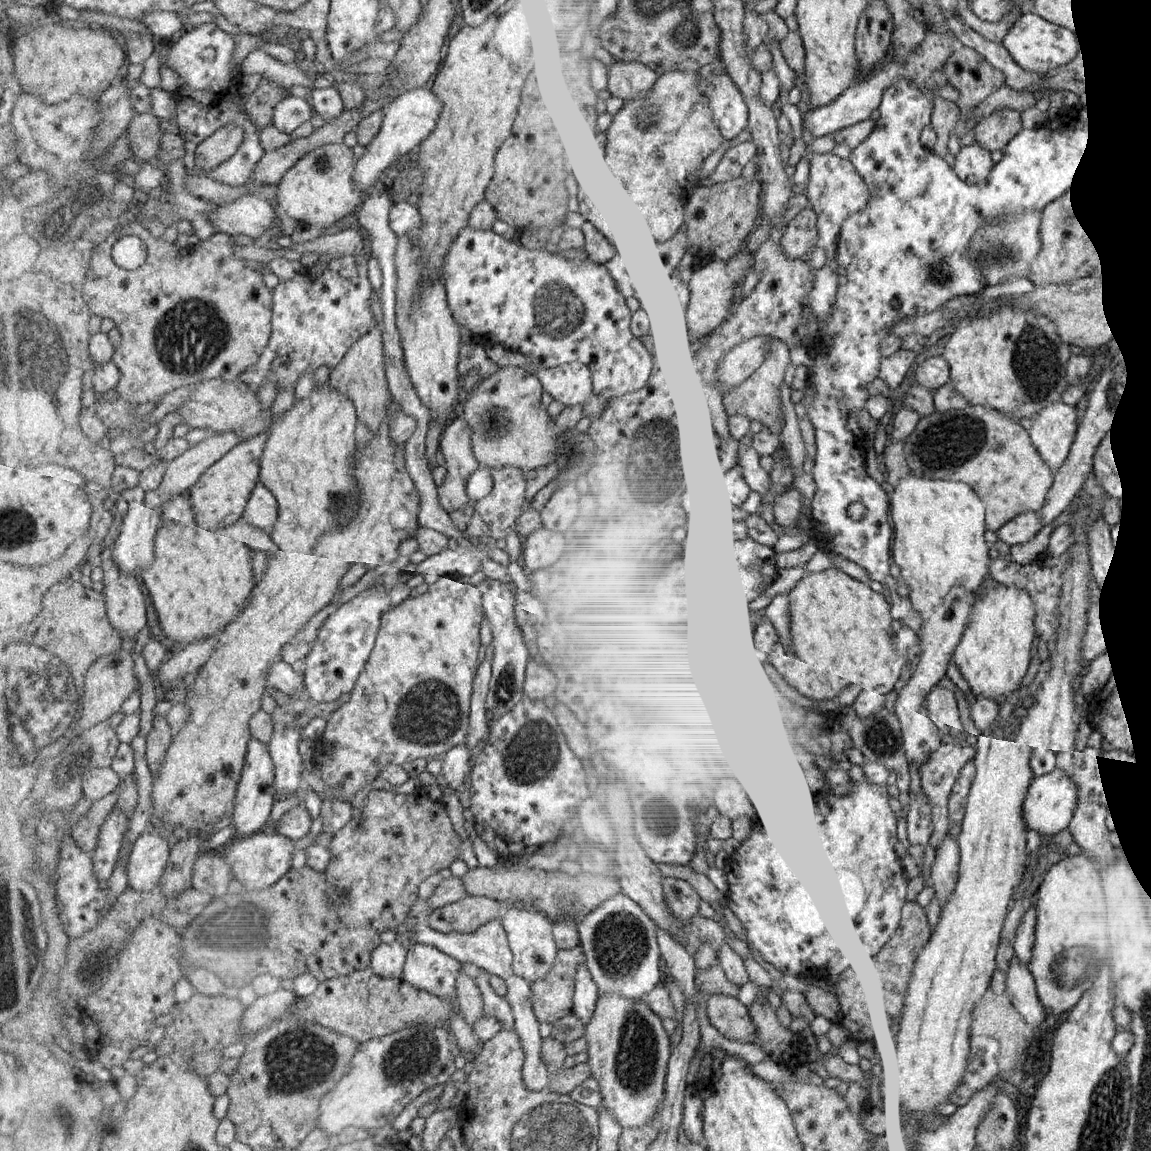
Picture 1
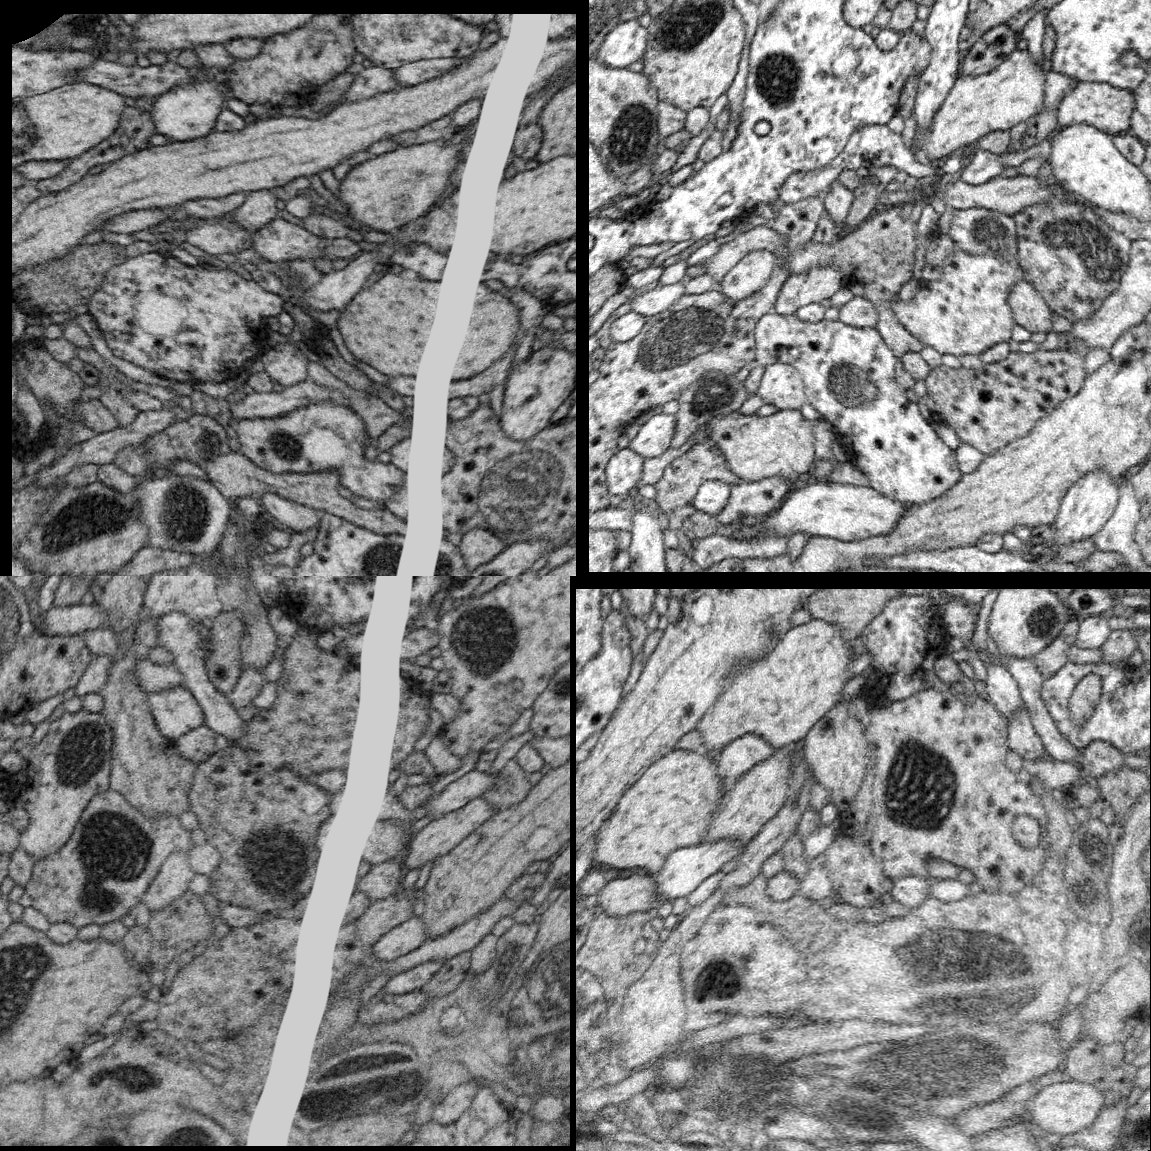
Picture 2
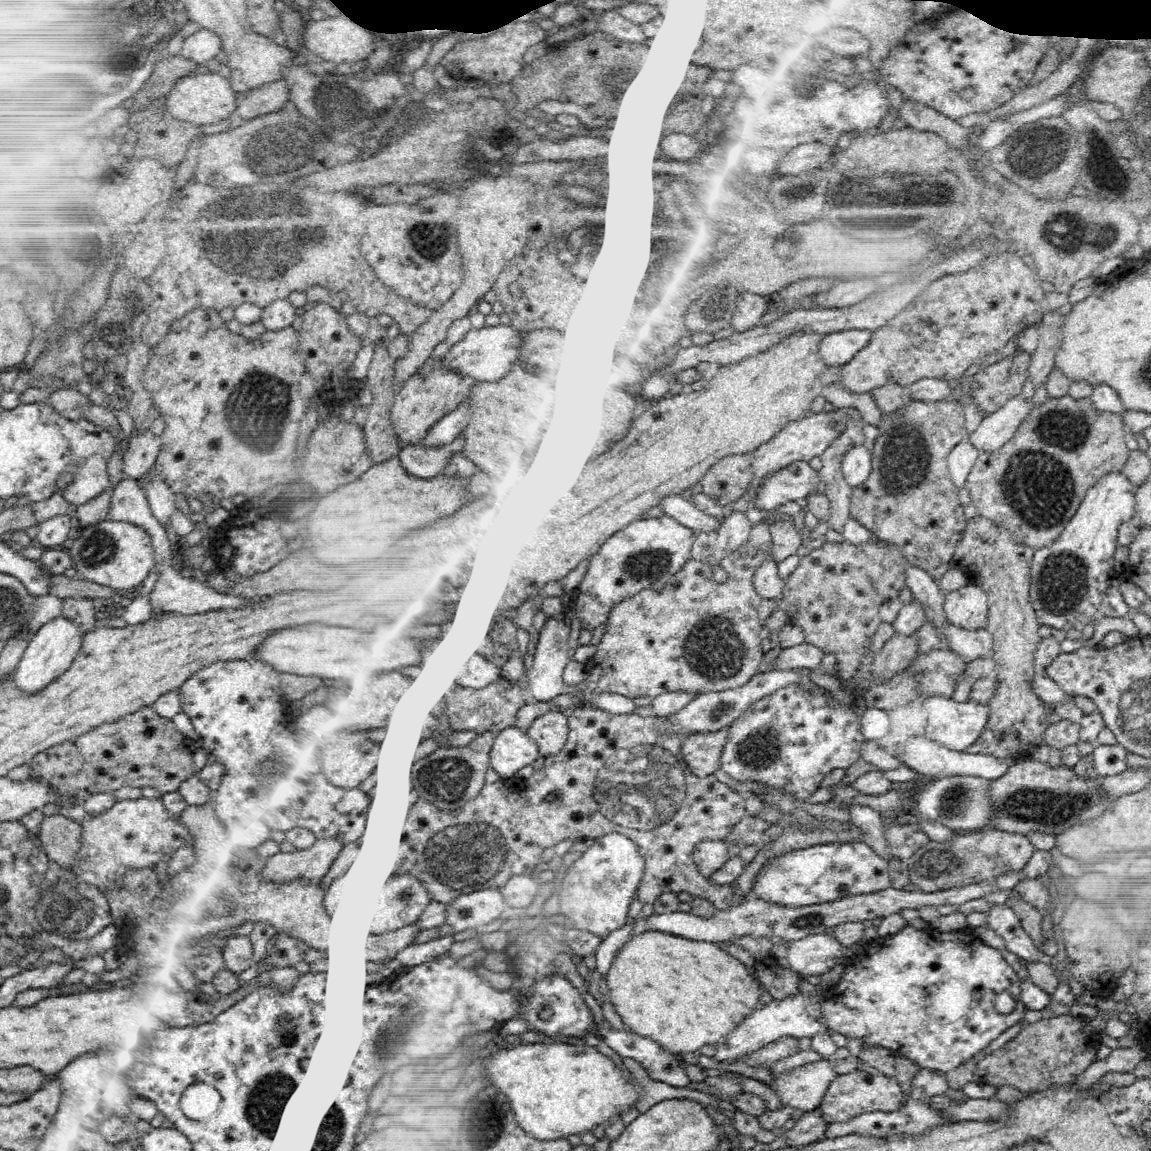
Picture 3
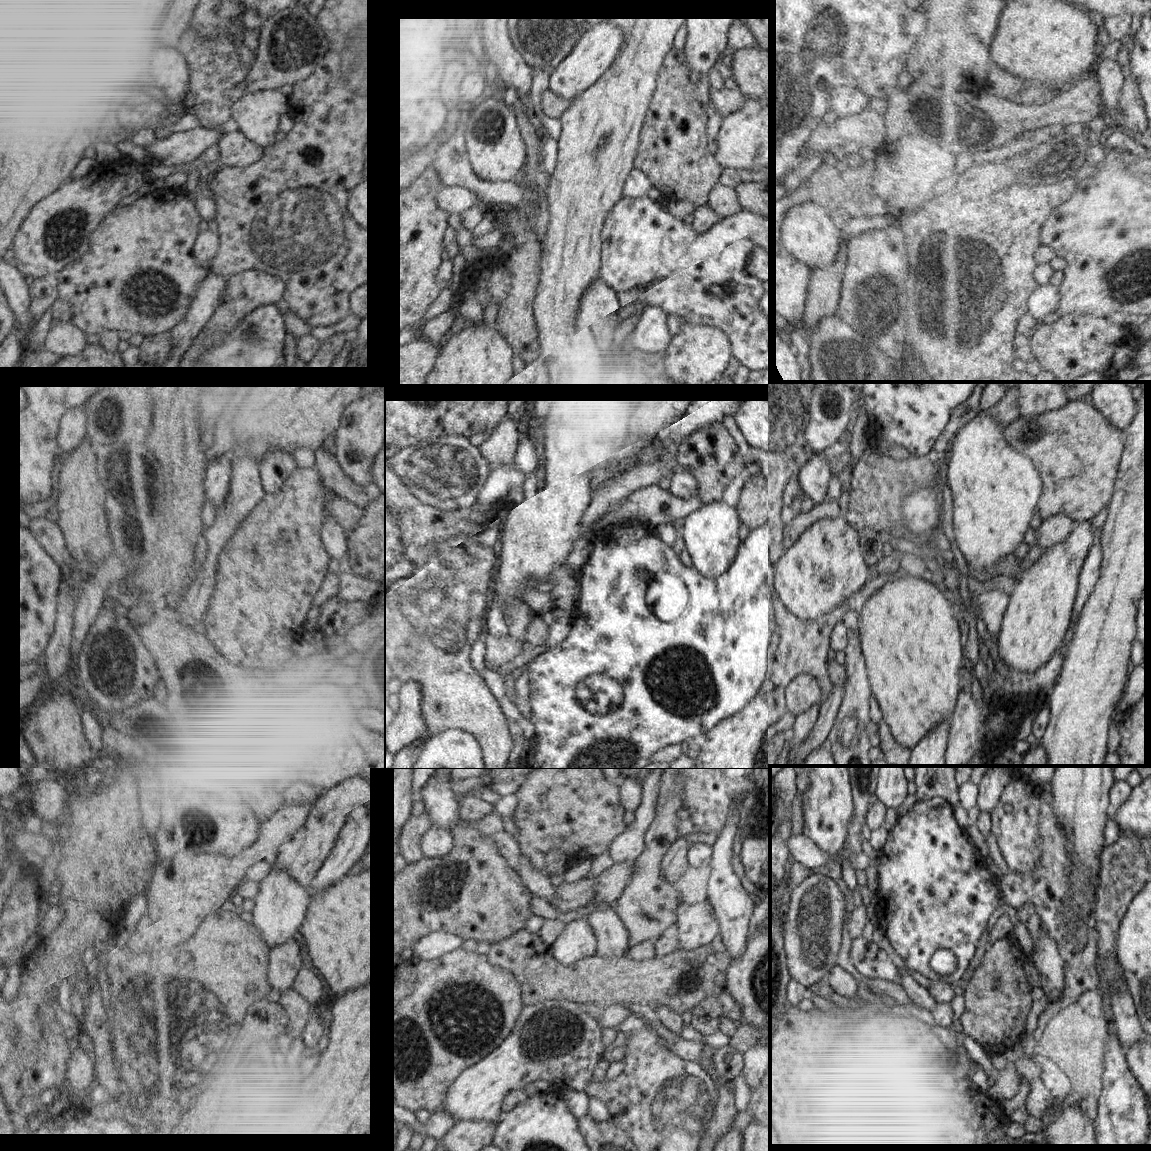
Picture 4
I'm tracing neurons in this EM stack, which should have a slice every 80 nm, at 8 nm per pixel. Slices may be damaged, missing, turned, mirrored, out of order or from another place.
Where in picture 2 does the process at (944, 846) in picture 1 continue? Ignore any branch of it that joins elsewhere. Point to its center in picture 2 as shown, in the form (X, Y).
(139, 222)

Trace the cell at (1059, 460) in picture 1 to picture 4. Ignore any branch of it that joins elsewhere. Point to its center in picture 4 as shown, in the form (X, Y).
(1112, 399)

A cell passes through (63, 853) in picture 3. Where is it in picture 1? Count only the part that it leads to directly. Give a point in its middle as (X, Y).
(626, 80)

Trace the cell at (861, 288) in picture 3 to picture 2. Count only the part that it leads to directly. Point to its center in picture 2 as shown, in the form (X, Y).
(415, 979)

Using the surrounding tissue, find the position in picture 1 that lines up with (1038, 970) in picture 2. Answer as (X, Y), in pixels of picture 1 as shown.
(13, 300)

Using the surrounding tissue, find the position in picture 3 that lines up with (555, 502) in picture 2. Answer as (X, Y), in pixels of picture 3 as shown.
(613, 759)

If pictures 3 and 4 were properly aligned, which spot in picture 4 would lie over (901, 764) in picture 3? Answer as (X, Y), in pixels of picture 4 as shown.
(734, 875)

